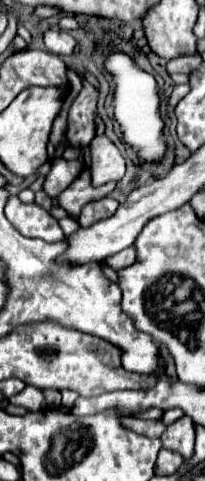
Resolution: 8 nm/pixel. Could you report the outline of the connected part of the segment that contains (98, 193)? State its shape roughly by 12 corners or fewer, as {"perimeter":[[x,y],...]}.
{"perimeter":[[91,172],[81,174],[55,200],[77,220],[87,202],[105,198],[117,182],[91,184]]}

